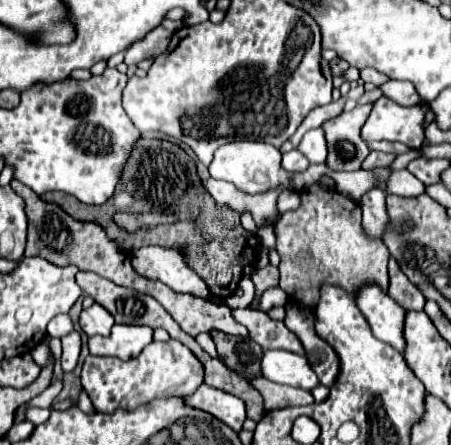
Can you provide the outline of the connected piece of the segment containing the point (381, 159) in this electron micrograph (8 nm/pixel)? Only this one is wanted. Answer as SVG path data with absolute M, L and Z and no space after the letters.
M370 152L368 158L362 162L364 170L372 170L372 168L384 168L394 160L394 154L382 154L382 152Z

